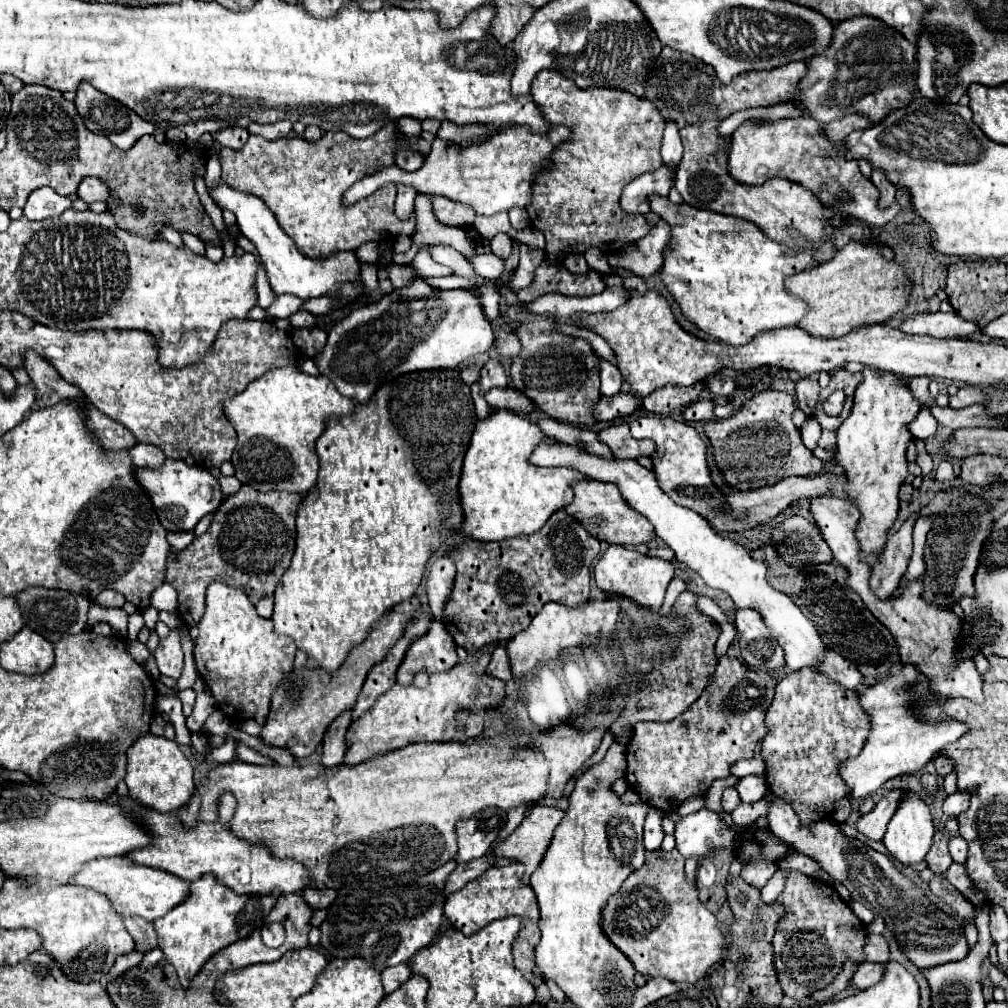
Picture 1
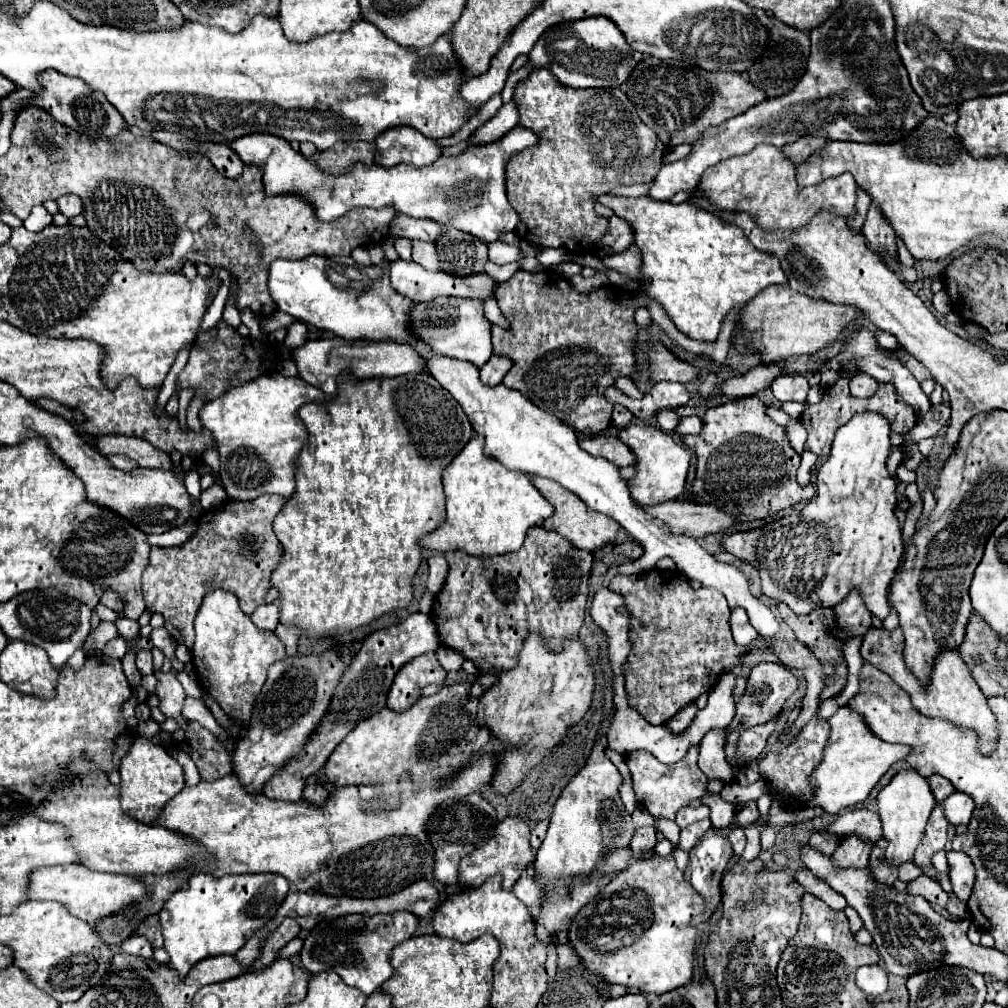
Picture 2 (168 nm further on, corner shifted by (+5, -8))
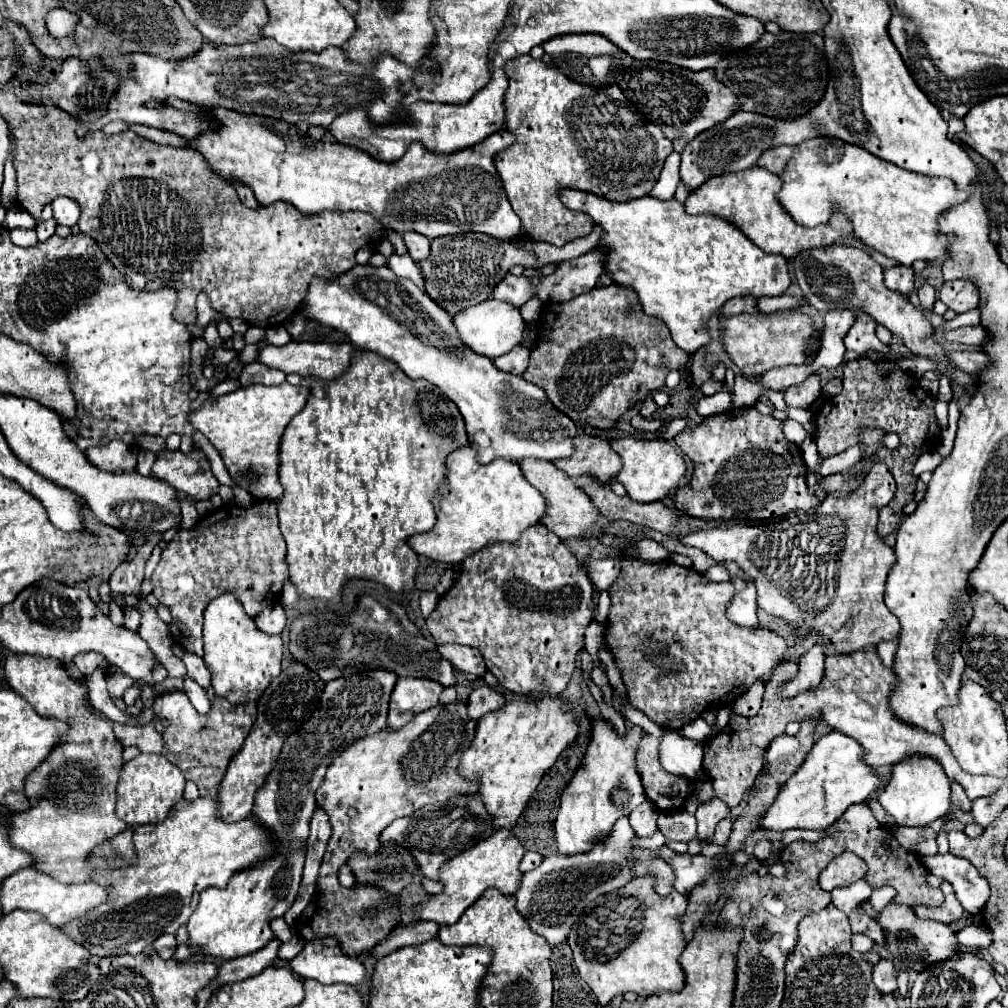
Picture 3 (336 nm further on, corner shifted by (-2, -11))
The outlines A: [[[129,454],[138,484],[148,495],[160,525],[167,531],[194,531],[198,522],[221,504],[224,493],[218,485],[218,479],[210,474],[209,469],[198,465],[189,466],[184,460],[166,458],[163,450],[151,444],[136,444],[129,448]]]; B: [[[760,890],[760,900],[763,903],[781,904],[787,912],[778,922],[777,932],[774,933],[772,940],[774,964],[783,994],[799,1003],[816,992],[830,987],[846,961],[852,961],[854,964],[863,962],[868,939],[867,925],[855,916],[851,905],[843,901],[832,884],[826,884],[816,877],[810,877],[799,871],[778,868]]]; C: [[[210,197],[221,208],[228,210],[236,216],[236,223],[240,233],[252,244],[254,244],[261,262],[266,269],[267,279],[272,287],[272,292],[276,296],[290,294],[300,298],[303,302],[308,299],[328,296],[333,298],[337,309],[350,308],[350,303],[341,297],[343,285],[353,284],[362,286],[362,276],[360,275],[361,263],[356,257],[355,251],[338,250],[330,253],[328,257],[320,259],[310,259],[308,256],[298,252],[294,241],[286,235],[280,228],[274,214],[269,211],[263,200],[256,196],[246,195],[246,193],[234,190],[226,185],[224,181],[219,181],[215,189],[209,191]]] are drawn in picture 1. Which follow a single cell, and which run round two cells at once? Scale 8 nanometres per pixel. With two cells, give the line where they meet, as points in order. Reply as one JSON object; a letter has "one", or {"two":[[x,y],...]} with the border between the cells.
{"A":{"two":[[166,458],[157,466],[135,467]]},"B":{"two":[[788,870],[784,882],[785,885],[774,900],[775,902]]},"C":"one"}

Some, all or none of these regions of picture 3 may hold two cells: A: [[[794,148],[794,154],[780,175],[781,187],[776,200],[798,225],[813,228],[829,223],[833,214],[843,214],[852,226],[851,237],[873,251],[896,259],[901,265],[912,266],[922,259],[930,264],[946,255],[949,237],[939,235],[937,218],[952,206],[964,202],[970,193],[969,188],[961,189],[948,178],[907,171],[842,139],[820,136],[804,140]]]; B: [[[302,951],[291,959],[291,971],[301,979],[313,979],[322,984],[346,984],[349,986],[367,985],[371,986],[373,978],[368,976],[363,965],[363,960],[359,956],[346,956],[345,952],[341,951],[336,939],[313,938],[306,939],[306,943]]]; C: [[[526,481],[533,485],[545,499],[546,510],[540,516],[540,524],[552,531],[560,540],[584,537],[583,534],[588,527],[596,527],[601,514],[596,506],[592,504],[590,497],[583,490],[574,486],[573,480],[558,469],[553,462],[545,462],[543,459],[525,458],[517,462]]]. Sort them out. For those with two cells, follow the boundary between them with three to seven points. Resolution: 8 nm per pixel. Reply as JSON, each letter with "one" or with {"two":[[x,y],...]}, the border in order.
{"A":"one","B":"one","C":"one"}

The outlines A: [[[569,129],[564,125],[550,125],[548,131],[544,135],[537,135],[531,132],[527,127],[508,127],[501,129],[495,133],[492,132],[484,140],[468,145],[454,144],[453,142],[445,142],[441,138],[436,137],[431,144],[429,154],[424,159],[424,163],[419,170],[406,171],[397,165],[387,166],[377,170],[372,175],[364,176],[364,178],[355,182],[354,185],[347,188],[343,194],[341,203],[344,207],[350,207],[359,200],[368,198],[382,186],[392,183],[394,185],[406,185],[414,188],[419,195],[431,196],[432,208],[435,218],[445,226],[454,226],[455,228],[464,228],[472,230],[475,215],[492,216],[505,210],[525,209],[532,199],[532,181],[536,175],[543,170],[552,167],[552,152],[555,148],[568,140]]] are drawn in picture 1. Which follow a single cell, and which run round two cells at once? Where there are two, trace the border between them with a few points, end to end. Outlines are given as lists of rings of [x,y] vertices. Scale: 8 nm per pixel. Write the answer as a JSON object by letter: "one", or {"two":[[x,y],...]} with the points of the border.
{"A":{"two":[[431,197],[433,195],[448,197],[453,201],[467,205],[475,214]]}}

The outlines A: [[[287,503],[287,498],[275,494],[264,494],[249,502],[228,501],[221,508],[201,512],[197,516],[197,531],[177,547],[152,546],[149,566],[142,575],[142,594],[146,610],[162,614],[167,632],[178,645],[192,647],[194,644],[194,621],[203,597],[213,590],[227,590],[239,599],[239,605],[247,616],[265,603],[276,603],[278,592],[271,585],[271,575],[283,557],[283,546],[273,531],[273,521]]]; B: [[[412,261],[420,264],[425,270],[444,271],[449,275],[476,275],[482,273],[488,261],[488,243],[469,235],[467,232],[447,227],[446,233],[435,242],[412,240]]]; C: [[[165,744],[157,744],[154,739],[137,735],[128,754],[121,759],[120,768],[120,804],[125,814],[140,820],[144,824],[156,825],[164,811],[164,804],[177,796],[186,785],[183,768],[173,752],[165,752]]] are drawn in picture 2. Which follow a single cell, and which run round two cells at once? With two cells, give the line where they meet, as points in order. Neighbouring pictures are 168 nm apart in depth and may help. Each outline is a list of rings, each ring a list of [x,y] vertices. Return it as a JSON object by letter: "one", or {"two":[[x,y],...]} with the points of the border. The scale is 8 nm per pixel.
{"A":"one","B":{"two":[[434,242],[438,256],[442,270]]},"C":"one"}

